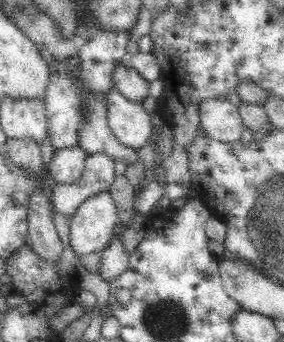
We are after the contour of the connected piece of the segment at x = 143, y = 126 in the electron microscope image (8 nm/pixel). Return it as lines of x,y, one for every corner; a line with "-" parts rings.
114,88
107,92
106,112
111,132
125,146
139,150
151,144
151,116
142,103
129,100

